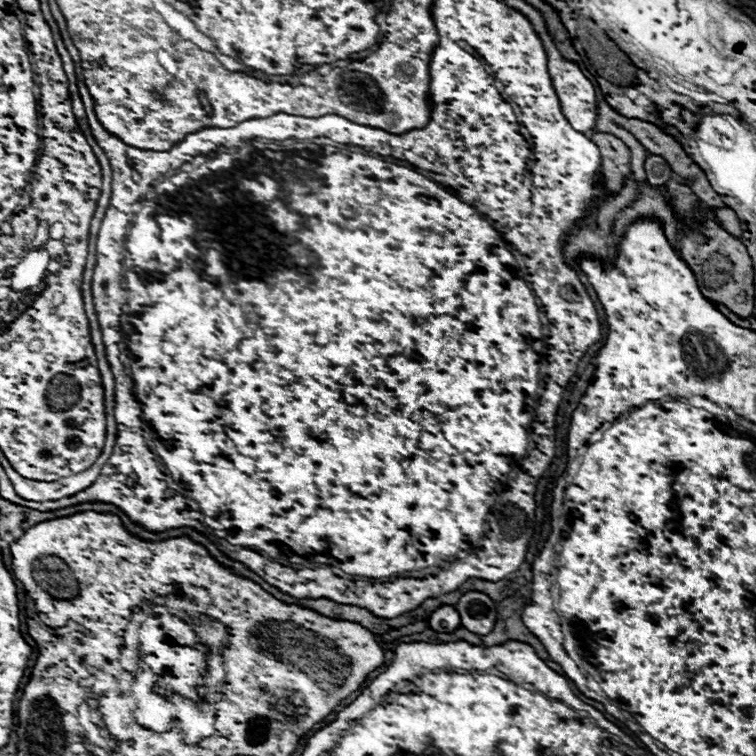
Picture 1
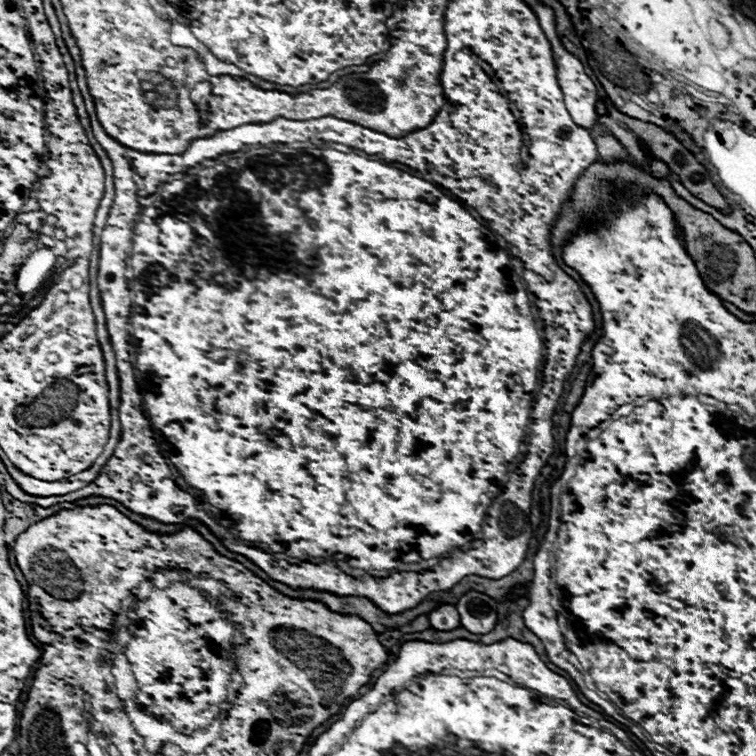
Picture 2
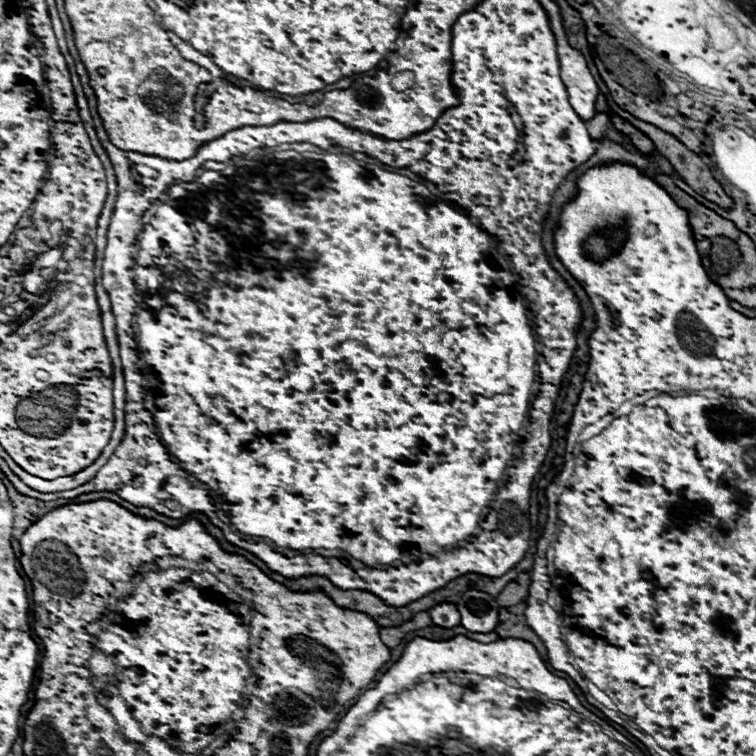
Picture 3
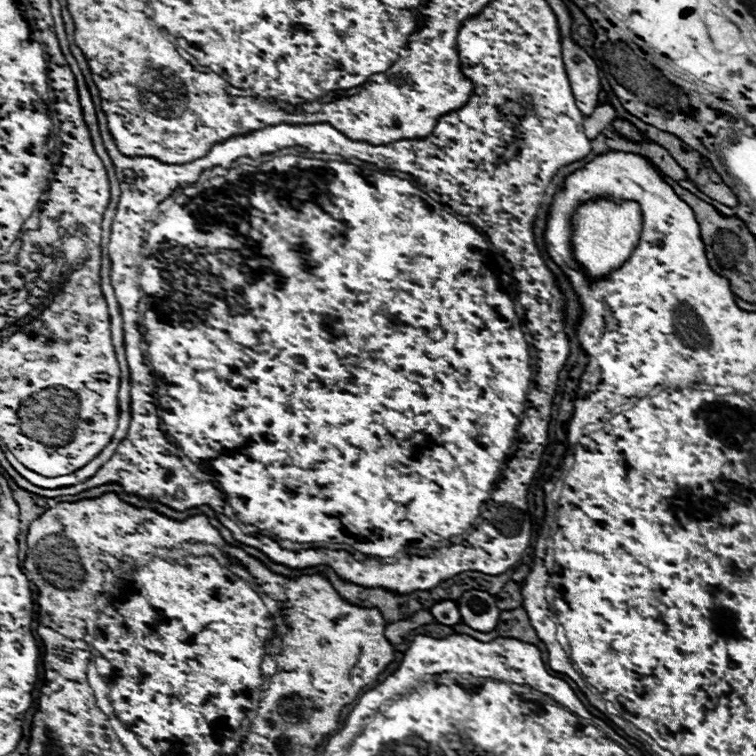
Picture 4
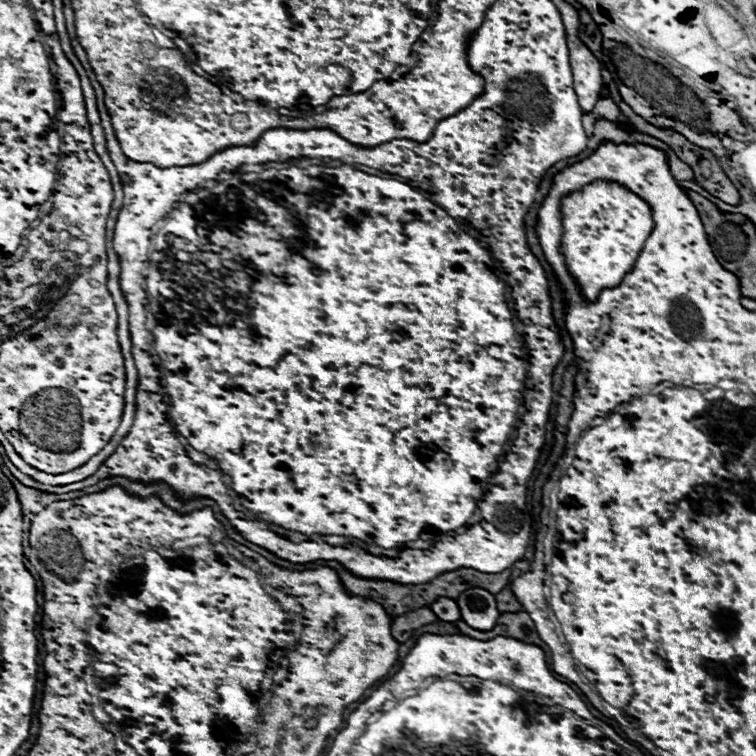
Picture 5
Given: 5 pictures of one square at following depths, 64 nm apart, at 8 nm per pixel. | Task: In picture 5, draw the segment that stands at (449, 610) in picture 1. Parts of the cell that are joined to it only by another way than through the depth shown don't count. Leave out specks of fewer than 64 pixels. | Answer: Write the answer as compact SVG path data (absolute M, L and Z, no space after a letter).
M436 600L430 608L438 620L444 620L444 622L460 620L460 608L454 600Z

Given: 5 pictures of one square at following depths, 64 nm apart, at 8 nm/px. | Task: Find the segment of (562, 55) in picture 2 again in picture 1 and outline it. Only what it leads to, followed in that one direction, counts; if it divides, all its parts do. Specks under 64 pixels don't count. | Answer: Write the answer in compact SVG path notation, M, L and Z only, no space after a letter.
M544 48L548 56L548 72L558 94L562 114L578 132L592 132L596 124L596 94L582 70L564 60L556 48Z

